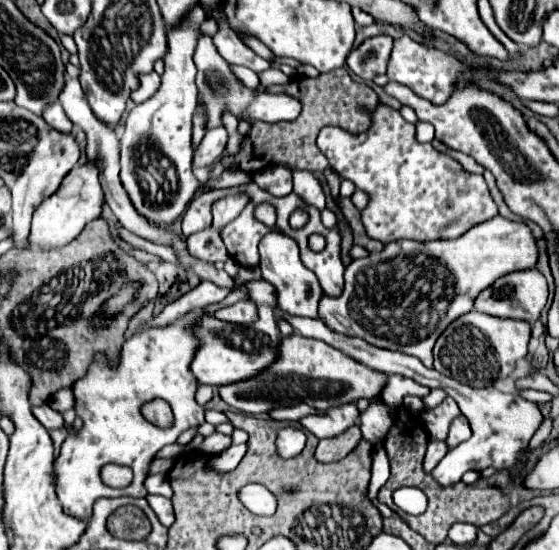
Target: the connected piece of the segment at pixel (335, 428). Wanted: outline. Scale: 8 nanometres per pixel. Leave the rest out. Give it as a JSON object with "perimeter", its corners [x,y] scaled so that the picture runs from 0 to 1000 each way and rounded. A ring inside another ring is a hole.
{"perimeter":[[[621,735],[585,745],[581,756],[546,756],[535,767],[546,782],[564,789],[567,796],[592,796],[617,785],[624,775],[639,771],[639,764],[642,764],[642,749],[635,735]]]}

